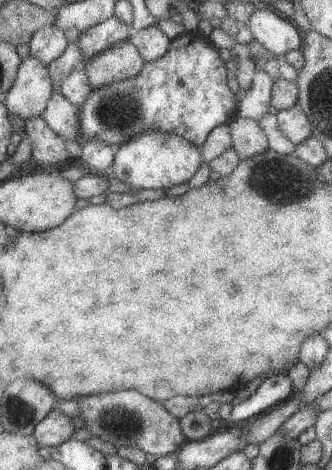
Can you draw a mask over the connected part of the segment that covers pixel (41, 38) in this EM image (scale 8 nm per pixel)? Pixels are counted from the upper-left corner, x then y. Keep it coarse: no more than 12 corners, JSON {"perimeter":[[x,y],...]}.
{"perimeter":[[38,27],[26,44],[47,66],[68,47],[64,31]]}

